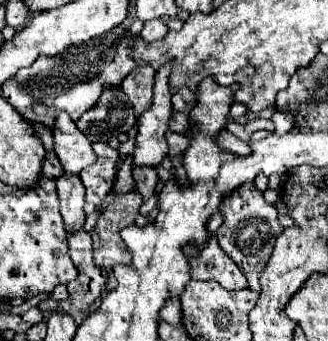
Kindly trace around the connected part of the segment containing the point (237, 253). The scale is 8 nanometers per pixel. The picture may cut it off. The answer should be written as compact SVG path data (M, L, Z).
M243 183L239 185L231 195L227 195L221 205L219 205L219 213L223 215L223 223L217 229L217 241L221 245L221 249L237 263L237 267L243 271L243 275L249 281L249 289L259 293L259 275L263 271L263 267L267 265L271 251L273 251L273 243L275 237L283 231L279 219L277 219L277 209L273 205L269 205L263 199L263 193L255 189L253 183Z

